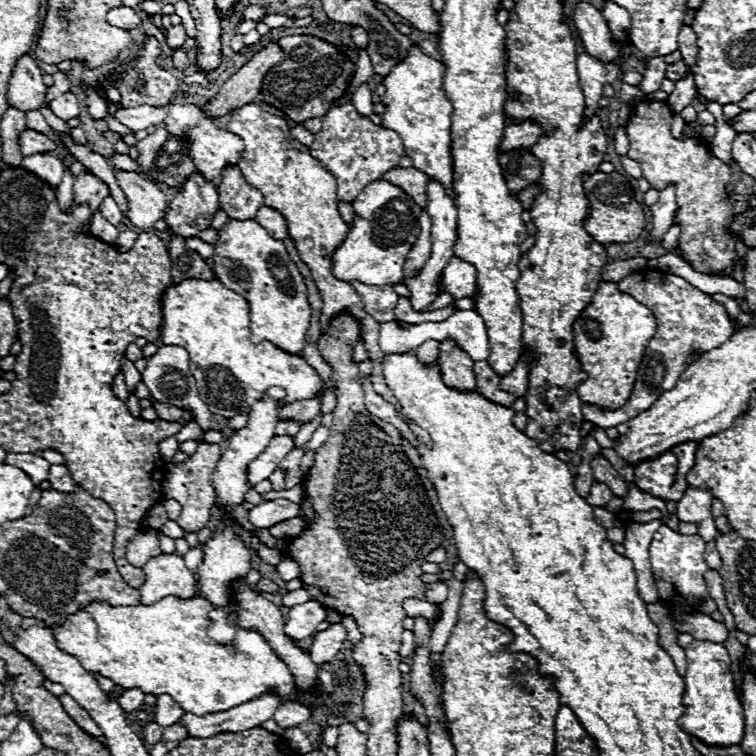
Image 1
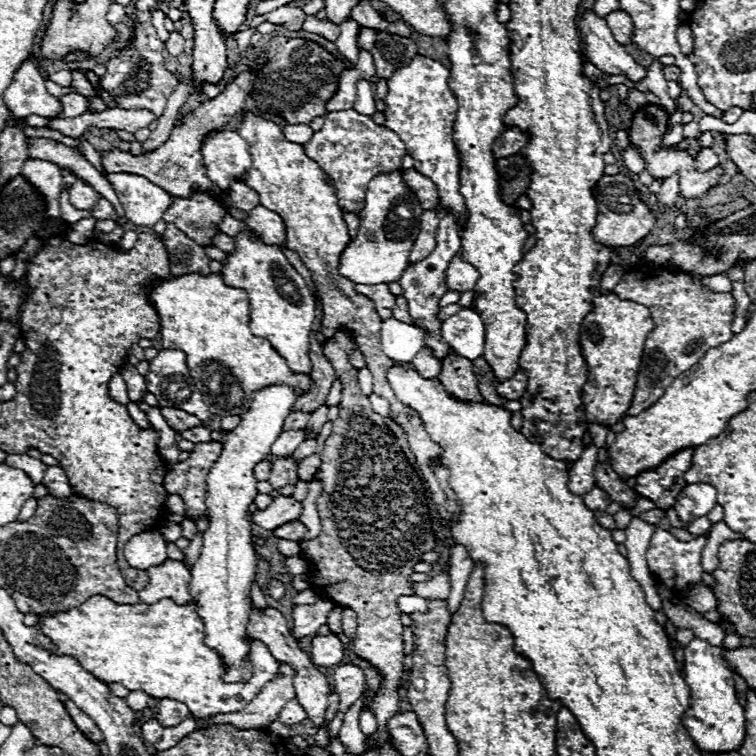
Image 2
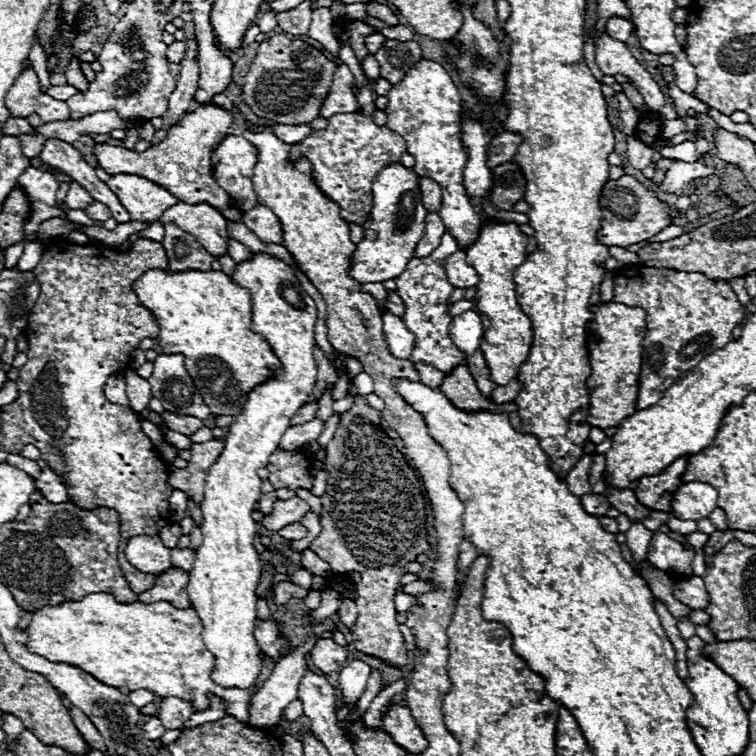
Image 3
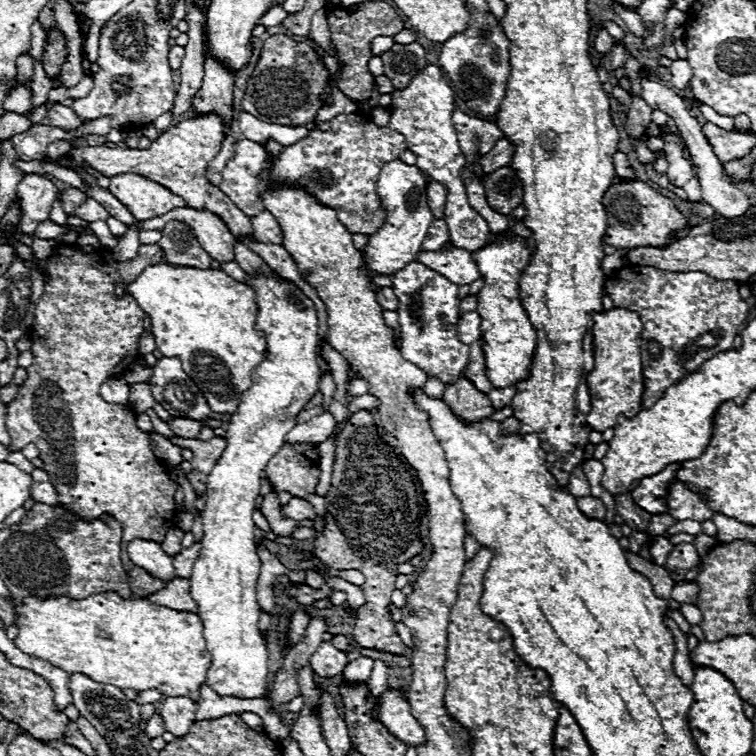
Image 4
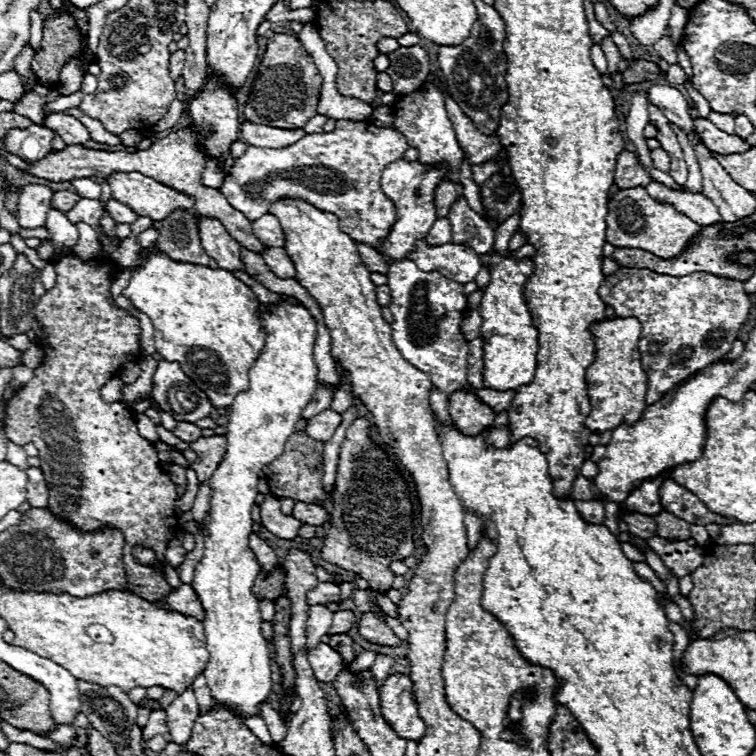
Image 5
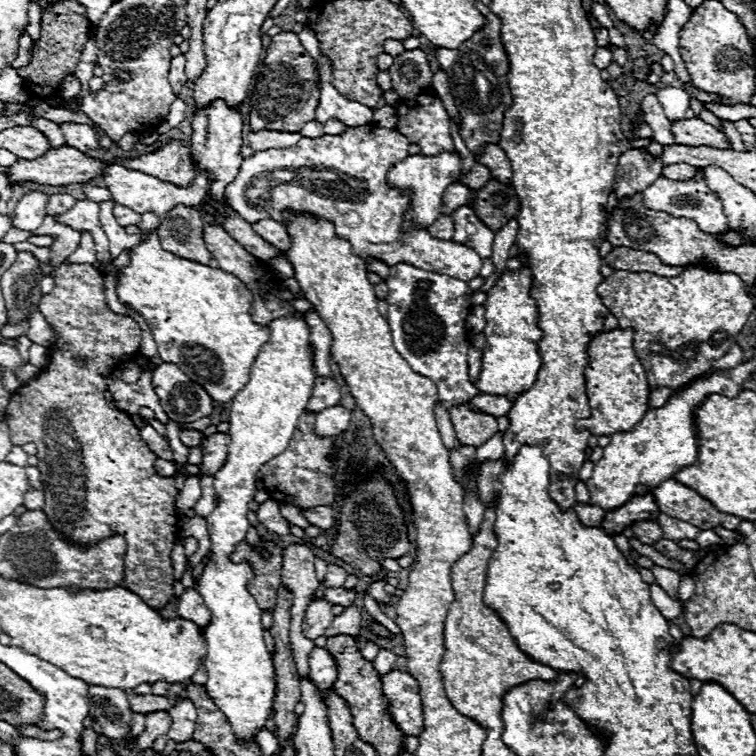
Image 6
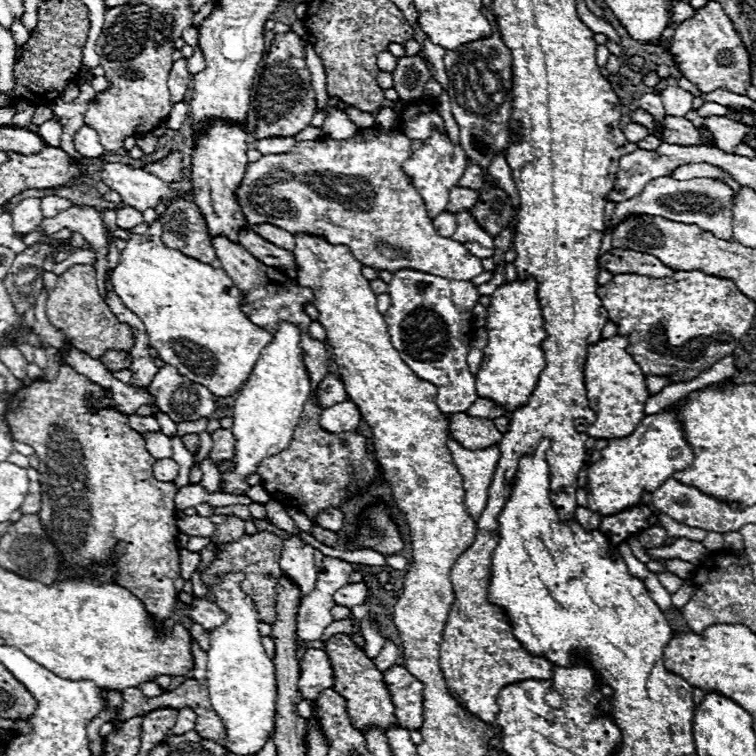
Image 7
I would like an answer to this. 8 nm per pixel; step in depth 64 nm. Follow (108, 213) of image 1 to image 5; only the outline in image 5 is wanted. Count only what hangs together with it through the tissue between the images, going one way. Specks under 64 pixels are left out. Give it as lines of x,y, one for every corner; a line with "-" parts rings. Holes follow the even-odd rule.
82,198
72,210
66,212
66,218
68,218
72,224
76,224
76,222
86,222
86,224
90,224
90,226
98,232
98,236
102,238
102,232
100,232
100,228
98,228
98,222
100,222
102,214
104,214
104,208
102,208
102,204
100,204
98,200

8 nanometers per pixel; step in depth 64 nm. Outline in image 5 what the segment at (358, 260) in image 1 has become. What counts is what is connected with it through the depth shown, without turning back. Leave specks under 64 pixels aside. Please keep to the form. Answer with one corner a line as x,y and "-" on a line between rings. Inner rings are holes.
398,160
394,164
388,164
382,172
382,192
394,200
394,206
398,208
398,220
394,222
394,228
390,230
390,236
382,240
378,246
378,252
382,258
392,264
398,260
406,260
408,254
416,248
416,240
426,238
430,226
436,222
436,208
434,208
434,188
438,186
442,170
422,166
420,162
406,162

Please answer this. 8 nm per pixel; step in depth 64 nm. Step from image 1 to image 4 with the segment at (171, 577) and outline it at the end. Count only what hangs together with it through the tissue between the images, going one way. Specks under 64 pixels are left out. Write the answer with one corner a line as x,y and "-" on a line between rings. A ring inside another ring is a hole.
176,576
170,582
164,582
162,590
158,590
150,596
144,596
144,600
150,600
154,604
164,604
174,610
198,612
198,606
190,596
190,582
188,582
188,578
180,578
180,576

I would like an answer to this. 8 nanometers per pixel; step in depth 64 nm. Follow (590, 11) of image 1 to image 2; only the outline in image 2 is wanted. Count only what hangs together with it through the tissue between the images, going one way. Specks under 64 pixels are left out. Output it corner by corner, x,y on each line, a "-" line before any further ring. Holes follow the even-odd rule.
582,10
578,16
578,30
584,42
584,52
602,72
628,74
632,82
646,76
646,70
638,66
622,44
618,44
604,18
598,18
594,10

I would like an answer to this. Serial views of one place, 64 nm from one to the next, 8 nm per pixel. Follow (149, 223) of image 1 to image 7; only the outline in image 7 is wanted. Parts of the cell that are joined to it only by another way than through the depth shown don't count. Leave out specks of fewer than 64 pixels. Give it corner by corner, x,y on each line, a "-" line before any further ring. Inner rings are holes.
106,162
102,170
102,182
120,194
120,202
132,208
138,208
140,212
148,208
156,208
162,200
174,202
180,196
180,190
170,188
164,180
156,178
154,174
148,174
138,168
128,168
120,162

